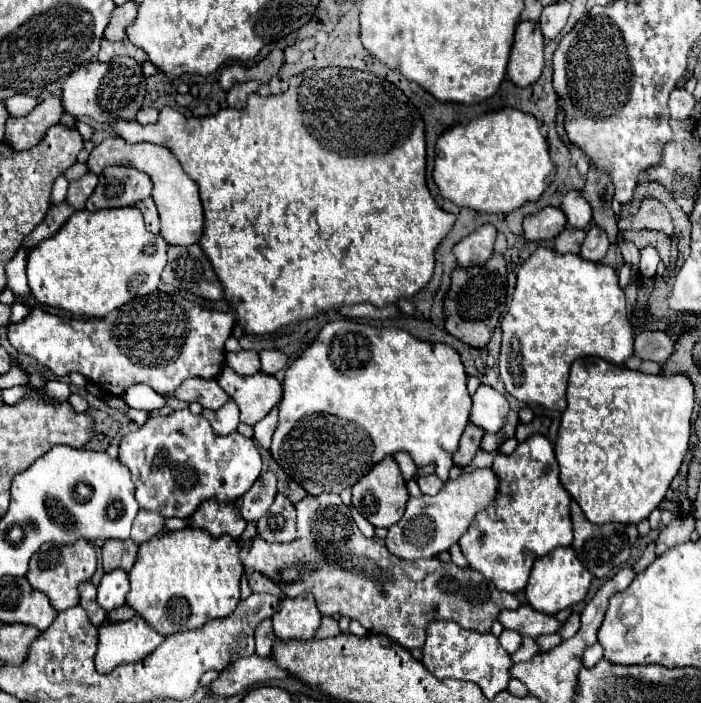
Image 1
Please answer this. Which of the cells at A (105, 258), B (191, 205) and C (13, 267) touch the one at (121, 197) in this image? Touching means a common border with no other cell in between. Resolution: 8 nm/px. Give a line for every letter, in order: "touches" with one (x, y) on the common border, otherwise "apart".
A: touches (110, 208)
B: touches (133, 168)
C: apart

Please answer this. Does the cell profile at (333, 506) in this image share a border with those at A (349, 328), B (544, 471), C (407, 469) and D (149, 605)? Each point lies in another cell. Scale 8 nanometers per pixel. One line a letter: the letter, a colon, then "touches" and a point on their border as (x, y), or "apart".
A: touches (323, 493)
B: touches (484, 577)
C: apart
D: touches (242, 562)

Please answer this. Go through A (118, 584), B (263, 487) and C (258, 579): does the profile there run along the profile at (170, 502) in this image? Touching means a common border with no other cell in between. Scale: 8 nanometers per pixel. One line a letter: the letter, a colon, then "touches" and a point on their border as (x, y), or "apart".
A: apart
B: touches (253, 482)
C: apart

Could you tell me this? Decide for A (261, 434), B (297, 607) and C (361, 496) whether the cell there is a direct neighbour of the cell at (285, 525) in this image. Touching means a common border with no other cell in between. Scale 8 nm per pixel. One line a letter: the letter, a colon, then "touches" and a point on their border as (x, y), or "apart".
A: apart
B: apart
C: apart

